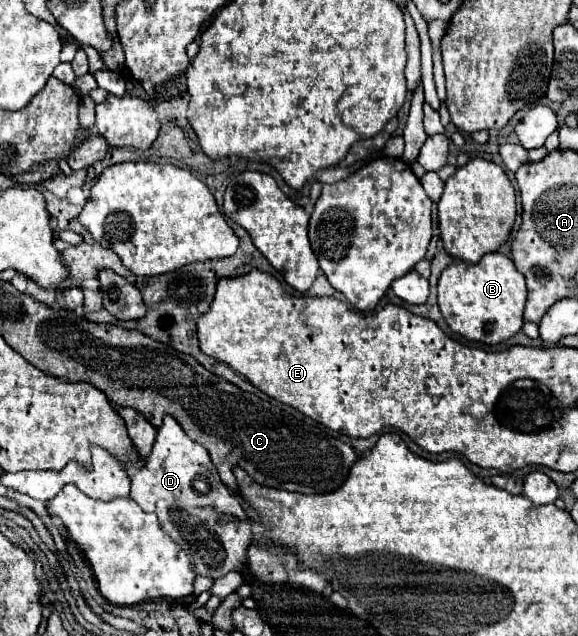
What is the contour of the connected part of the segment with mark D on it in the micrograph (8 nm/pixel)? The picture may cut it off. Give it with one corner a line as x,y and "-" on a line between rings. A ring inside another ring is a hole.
165,415
163,425
157,429
147,465
131,475
131,499
141,505
143,511
159,517
161,529
189,555
197,575
217,579
229,571
245,569
247,547
253,533
241,499
223,485
205,447
191,441
171,415
-
219,513
231,513
237,521
217,525

